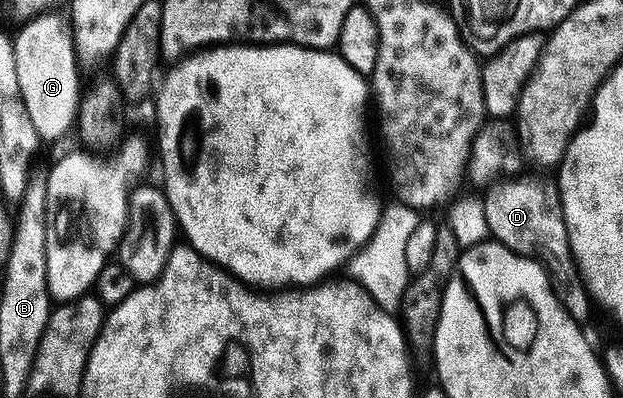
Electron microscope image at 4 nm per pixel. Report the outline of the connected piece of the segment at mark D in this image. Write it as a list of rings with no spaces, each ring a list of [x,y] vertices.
[[[512,179],[509,183],[500,183],[492,188],[488,196],[483,196],[484,213],[482,216],[483,226],[489,231],[491,238],[497,243],[506,245],[514,253],[524,255],[528,259],[535,259],[552,281],[552,288],[556,290],[558,301],[570,317],[581,325],[587,324],[594,308],[594,299],[588,293],[584,281],[580,277],[580,270],[576,267],[576,259],[568,247],[568,234],[566,233],[566,221],[560,204],[560,192],[555,186],[548,183],[539,183],[536,179]]]

